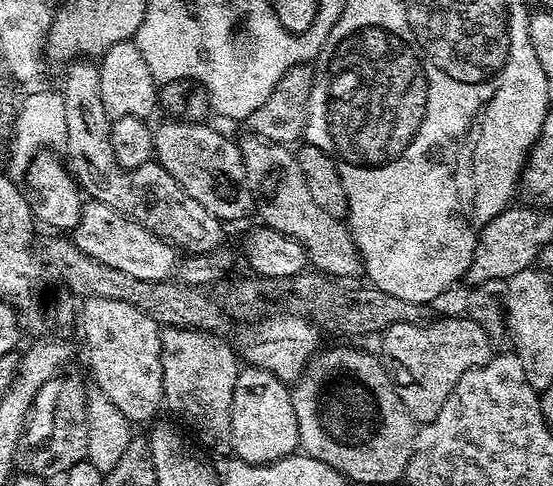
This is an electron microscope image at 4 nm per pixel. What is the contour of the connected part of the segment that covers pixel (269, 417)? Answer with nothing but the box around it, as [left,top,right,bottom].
[231,367,299,465]

